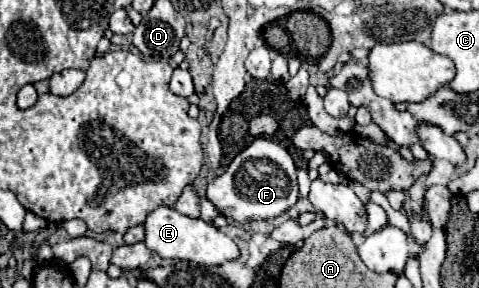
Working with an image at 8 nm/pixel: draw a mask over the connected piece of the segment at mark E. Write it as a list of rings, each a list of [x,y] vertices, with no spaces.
[[[159,206],[147,218],[145,226],[145,244],[151,252],[159,254],[161,258],[175,258],[175,260],[189,260],[199,266],[221,266],[227,260],[239,258],[237,244],[225,236],[221,230],[209,226],[201,218],[187,218],[173,208]]]

